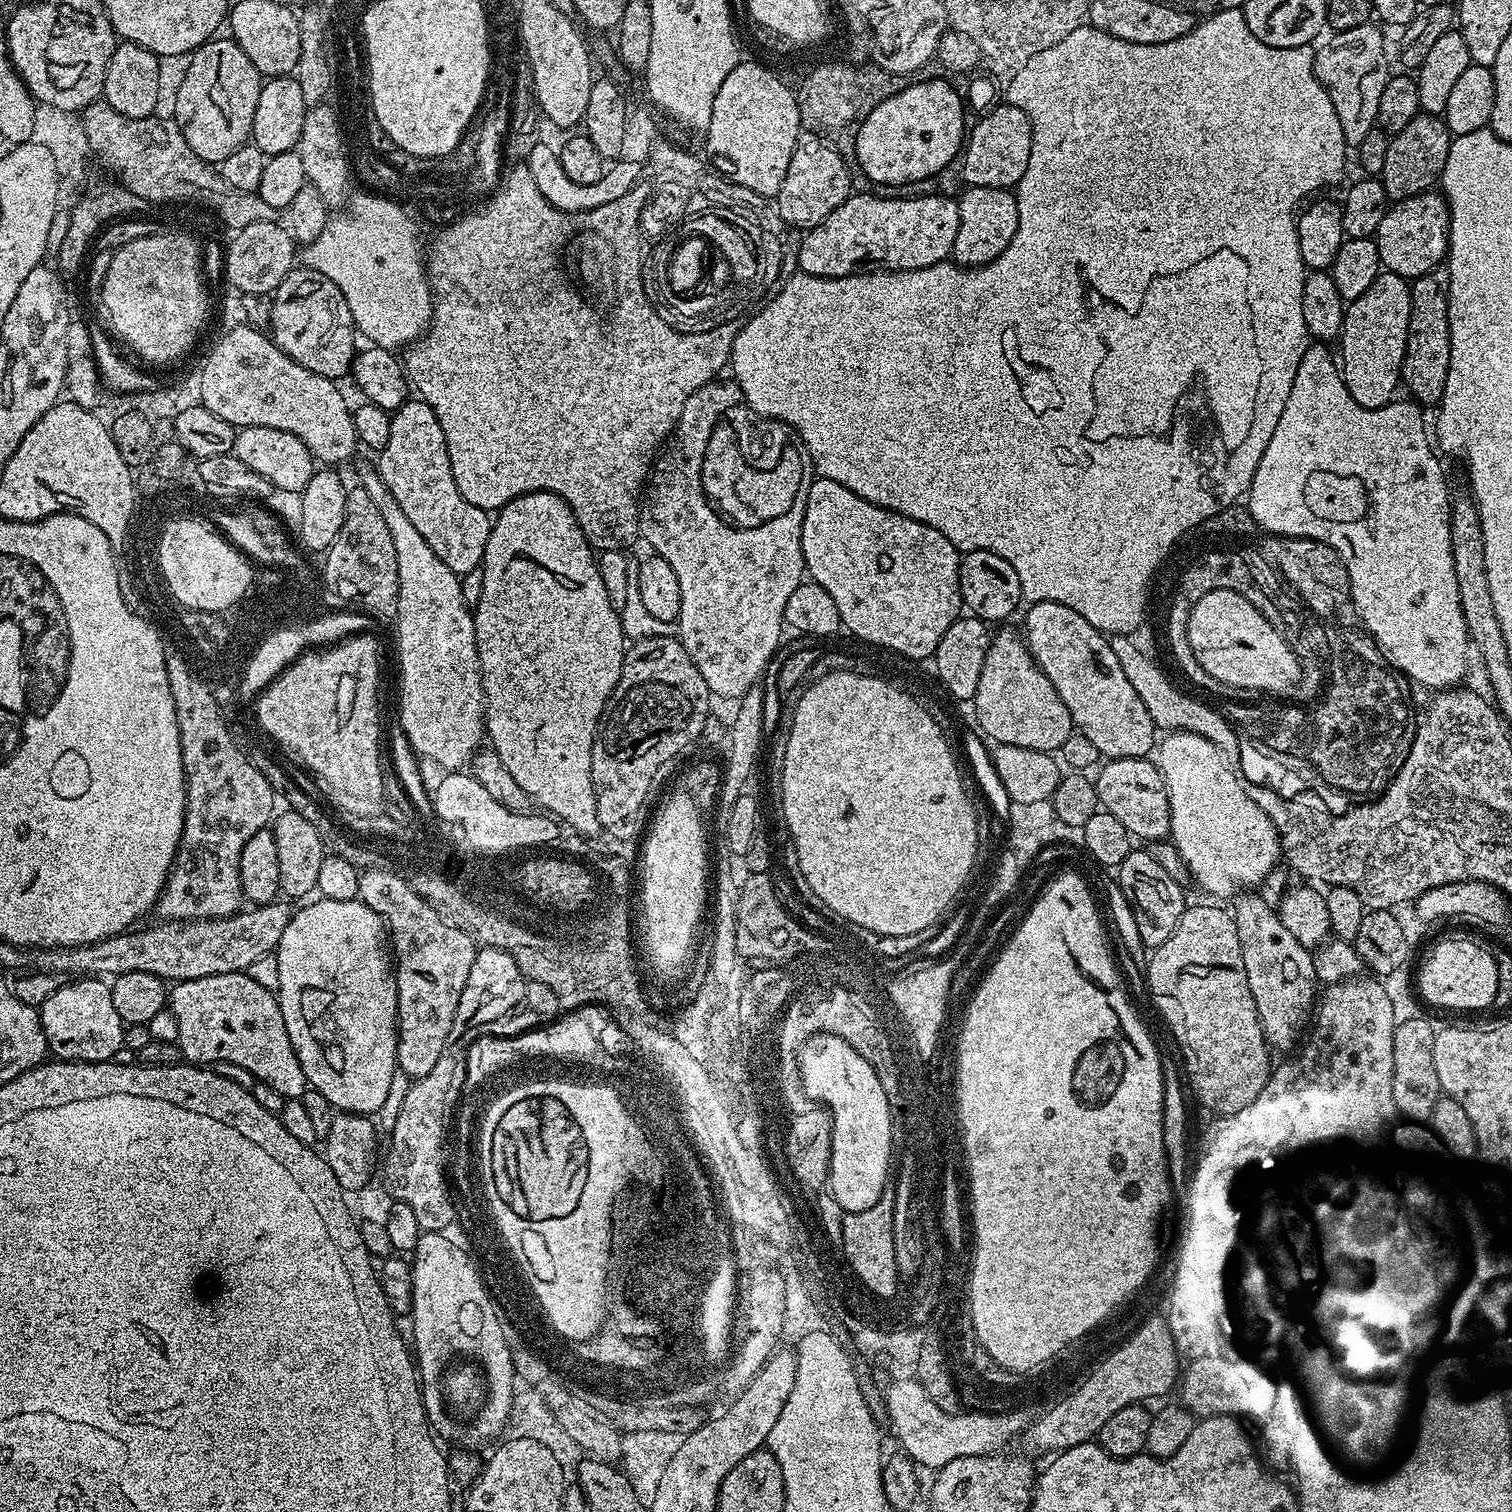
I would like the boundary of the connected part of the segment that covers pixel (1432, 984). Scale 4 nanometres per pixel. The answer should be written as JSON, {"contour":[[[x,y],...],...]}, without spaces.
{"contour":[[[1456,936],[1453,940],[1438,941],[1429,950],[1414,980],[1425,1005],[1433,1004],[1436,1008],[1491,1009],[1498,989],[1498,966],[1492,948],[1483,948],[1476,940]]]}

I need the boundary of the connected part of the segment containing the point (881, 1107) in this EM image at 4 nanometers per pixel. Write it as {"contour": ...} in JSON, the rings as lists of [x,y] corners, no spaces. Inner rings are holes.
{"contour":[[[829,1034],[811,1036],[800,1052],[801,1078],[812,1089],[812,1098],[820,1101],[831,1113],[832,1148],[830,1169],[830,1191],[838,1206],[845,1213],[870,1210],[882,1194],[885,1184],[889,1183],[888,1163],[894,1160],[892,1144],[891,1114],[888,1109],[886,1093],[874,1066],[858,1054],[858,1050],[846,1043],[842,1037]]]}

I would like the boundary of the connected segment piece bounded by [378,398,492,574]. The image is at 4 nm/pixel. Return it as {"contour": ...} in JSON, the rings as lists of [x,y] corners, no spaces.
{"contour":[[[409,398],[402,407],[391,413],[391,417],[390,439],[378,453],[380,477],[386,484],[386,490],[394,494],[394,499],[398,502],[398,506],[402,506],[406,518],[410,518],[410,523],[416,527],[418,534],[422,534],[422,538],[430,542],[430,550],[434,550],[434,554],[438,554],[438,558],[442,558],[442,562],[450,566],[452,572],[463,574],[481,567],[486,550],[486,538],[490,538],[492,520],[489,513],[483,512],[471,502],[466,502],[466,498],[458,494],[454,470],[450,470],[450,454],[446,438],[442,434],[442,426],[434,410],[430,410],[425,400]]]}

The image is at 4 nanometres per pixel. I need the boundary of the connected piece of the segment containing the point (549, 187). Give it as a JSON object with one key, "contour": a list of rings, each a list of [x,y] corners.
{"contour":[[[536,140],[531,145],[531,150],[524,163],[530,170],[530,174],[533,175],[538,190],[541,191],[548,204],[553,205],[565,214],[583,214],[590,209],[596,209],[598,206],[604,206],[609,202],[614,202],[617,198],[622,198],[623,194],[628,193],[639,183],[640,172],[644,170],[643,165],[640,166],[634,160],[622,160],[613,167],[612,165],[607,167],[605,174],[597,182],[578,183],[570,178],[562,168],[559,153],[555,150],[555,147],[552,148],[542,140]]]}

